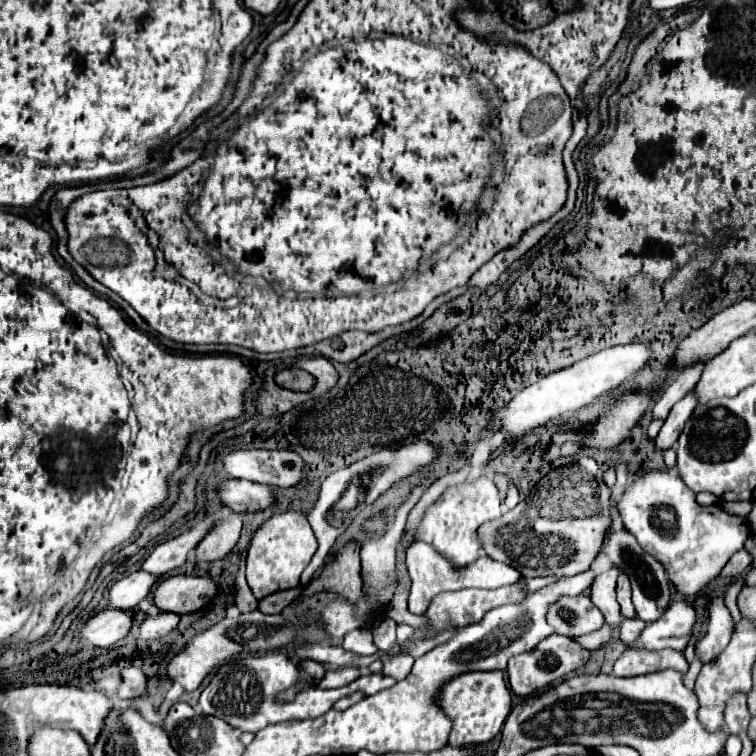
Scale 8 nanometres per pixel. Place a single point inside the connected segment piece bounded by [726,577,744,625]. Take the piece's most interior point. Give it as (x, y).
(732, 594)

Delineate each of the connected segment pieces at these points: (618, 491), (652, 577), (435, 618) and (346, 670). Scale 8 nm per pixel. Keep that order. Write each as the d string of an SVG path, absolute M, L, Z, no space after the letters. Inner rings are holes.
M622 463L616 467L616 487L612 491L612 519L618 521L618 509L616 509L616 499L622 495L624 485L628 483L628 469L626 464Z
M610 529L610 537L602 549L602 553L606 553L612 563L628 575L630 583L632 583L632 601L634 601L634 607L636 607L636 615L646 621L646 623L652 623L656 619L662 617L664 609L668 609L670 605L670 581L666 577L666 571L664 567L650 555L646 555L640 545L636 543L636 539L626 533L624 529Z
M520 579L518 583L512 585L504 585L500 589L460 589L460 591L448 591L448 593L440 593L432 599L432 603L428 605L424 617L428 619L430 627L434 631L444 631L448 627L466 627L472 625L474 621L480 621L484 617L484 613L488 613L494 607L506 605L506 603L514 603L518 605L520 601L524 601L526 591L524 591L524 579Z
M348 665L348 667L340 667L336 671L326 671L324 679L318 683L322 689L334 689L334 687L342 687L348 685L350 681L360 677L360 669L356 665Z

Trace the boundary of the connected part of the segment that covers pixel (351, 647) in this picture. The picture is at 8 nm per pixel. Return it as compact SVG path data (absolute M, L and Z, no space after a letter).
M356 629L356 631L348 633L348 635L344 637L342 647L344 647L346 651L356 653L356 655L374 655L374 653L378 653L378 649L376 649L374 643L372 643L372 633L370 633L370 629Z

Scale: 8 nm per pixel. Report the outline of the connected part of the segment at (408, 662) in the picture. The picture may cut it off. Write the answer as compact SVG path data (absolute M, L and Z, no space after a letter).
M400 653L400 655L392 657L392 659L384 665L382 673L384 673L384 675L390 675L390 677L394 677L394 679L400 681L400 679L404 679L404 677L410 673L412 663L414 663L414 659L412 659L408 653Z

